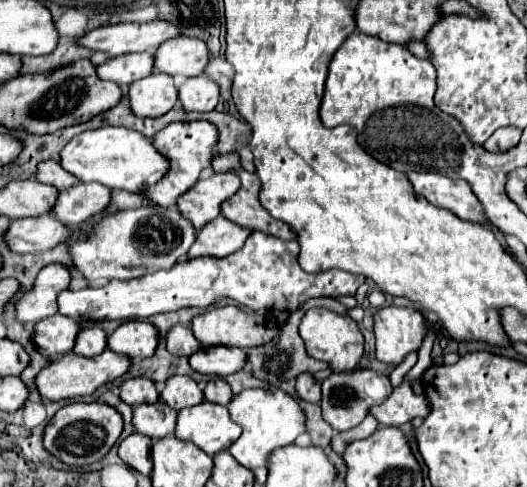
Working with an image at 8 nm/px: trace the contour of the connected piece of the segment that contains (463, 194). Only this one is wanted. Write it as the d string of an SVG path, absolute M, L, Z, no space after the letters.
M409 172L407 176L415 192L427 198L433 206L445 208L461 220L483 226L489 224L487 216L483 216L483 204L479 204L477 196L471 192L471 186L465 180L453 180L439 172Z

